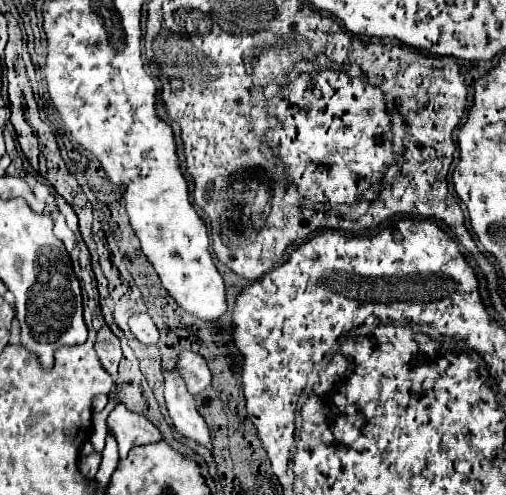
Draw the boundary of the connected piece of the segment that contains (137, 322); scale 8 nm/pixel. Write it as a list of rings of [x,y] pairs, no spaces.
[[[134,314],[130,318],[130,330],[142,344],[156,344],[158,342],[158,328],[148,314]]]

